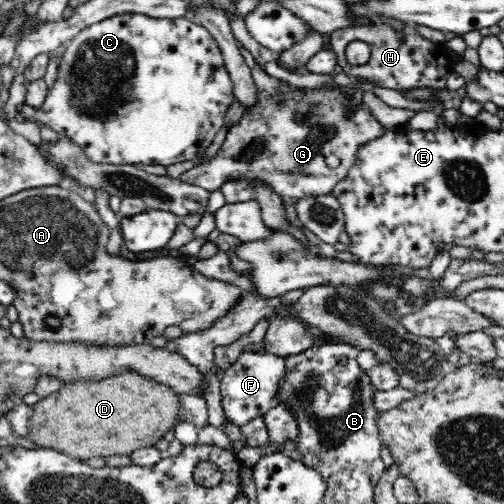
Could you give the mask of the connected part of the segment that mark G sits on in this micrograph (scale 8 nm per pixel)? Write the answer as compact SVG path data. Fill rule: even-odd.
M255 65L251 71L259 92L258 104L227 130L225 141L212 158L179 174L180 181L212 192L232 178L247 181L261 178L281 196L285 206L296 204L306 194L320 196L331 193L354 166L358 148L365 142L380 138L388 130L370 111L366 111L363 104L357 109L345 109L352 100L348 94L328 88L294 87L272 77L270 71L260 65ZM294 114L303 116L303 123L296 123ZM328 154L336 154L340 158L337 168L329 168L324 163Z

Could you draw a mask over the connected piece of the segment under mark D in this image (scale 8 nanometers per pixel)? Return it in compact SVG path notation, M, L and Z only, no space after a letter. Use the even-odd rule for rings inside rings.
M124 370L118 376L100 380L100 382L80 382L80 384L64 384L64 388L48 394L31 406L28 415L28 430L26 439L37 447L62 450L78 460L90 460L94 457L109 457L113 455L131 456L140 448L153 447L154 444L170 430L170 426L178 418L180 399L168 386L154 380L147 380L140 374Z

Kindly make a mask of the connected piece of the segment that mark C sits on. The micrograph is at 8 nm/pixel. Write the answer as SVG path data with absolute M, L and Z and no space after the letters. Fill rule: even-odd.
M119 14L101 20L92 26L81 30L72 40L62 47L57 78L51 86L48 86L46 99L39 108L32 107L26 103L21 104L18 111L23 117L22 122L33 122L41 129L50 128L56 132L58 138L68 137L74 145L84 151L84 155L93 163L112 163L114 165L162 165L170 166L184 160L202 159L206 150L210 148L214 136L224 124L224 115L229 111L235 101L233 93L233 82L228 70L226 70L223 54L216 39L198 22L191 22L184 17L180 18L152 18L144 14Z

